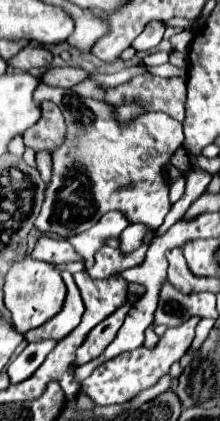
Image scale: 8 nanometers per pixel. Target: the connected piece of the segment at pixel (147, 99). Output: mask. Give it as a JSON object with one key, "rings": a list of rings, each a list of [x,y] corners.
{"rings":[[[140,75],[130,79],[128,83],[122,83],[118,87],[108,87],[98,84],[94,80],[87,79],[82,83],[74,86],[72,91],[79,96],[91,97],[108,105],[118,105],[120,101],[142,101],[146,105],[146,111],[162,111],[168,113],[170,117],[174,117],[176,121],[184,121],[184,103],[186,103],[186,81],[178,79],[178,77],[170,77],[170,79],[162,79],[156,75]]]}

